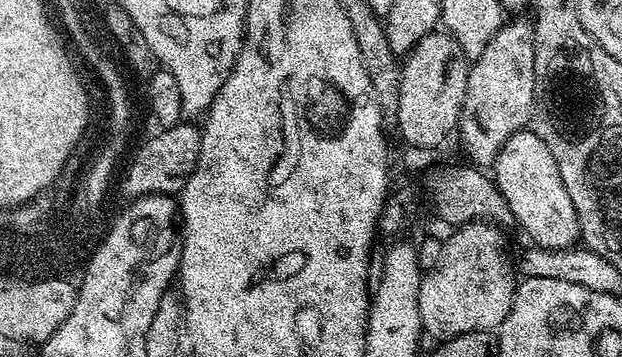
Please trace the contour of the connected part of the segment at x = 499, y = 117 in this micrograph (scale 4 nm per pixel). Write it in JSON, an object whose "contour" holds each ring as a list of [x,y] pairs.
{"contour":[[[510,18],[488,42],[484,54],[469,65],[464,106],[458,119],[457,139],[462,139],[465,158],[475,168],[486,170],[493,165],[504,142],[512,134],[523,131],[534,113],[536,90],[536,54],[534,25],[526,18]]]}

